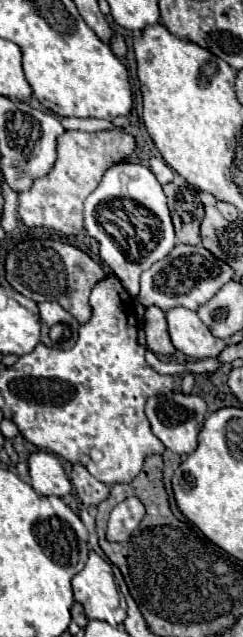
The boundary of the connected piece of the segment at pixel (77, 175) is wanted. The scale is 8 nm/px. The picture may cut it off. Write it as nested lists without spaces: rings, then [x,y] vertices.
[[[115,127],[111,131],[65,131],[57,139],[57,159],[45,177],[33,181],[29,191],[19,193],[19,219],[27,227],[47,227],[63,235],[77,235],[83,229],[83,201],[101,183],[103,173],[135,155],[135,137]]]

